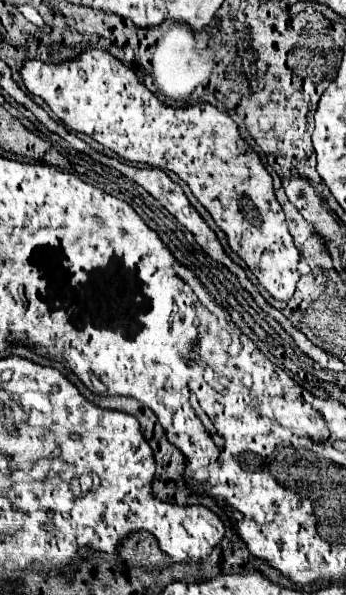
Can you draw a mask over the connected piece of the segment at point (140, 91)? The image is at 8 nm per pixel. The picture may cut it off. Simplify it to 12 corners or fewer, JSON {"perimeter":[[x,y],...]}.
{"perimeter":[[104,49],[18,67],[66,127],[176,173],[276,301],[300,255],[272,177],[210,103]]}

